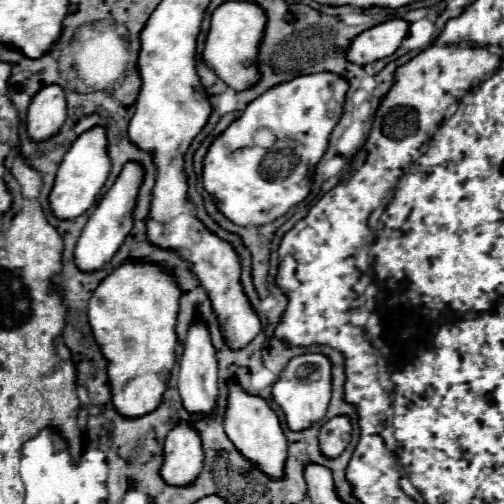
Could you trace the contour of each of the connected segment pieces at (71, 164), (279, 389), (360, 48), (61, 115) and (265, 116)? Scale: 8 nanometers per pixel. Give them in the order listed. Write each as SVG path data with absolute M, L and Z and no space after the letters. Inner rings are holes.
M91 128L91 132L83 132L83 136L77 136L75 144L71 144L67 156L59 164L55 186L49 196L53 214L57 218L81 216L87 208L95 204L97 194L109 176L109 170L111 170L111 158L109 158L107 132L103 132L103 128Z
M299 354L291 358L273 386L273 398L283 408L291 430L303 430L319 422L331 400L331 360L325 354Z
M393 18L355 36L347 56L355 64L381 60L395 54L395 50L403 44L407 36L409 36L409 22L403 18Z
M59 84L43 86L29 104L27 114L27 132L33 140L45 140L59 132L65 122L65 92Z
M331 72L297 76L253 100L241 118L213 140L203 160L203 184L229 220L241 226L261 226L277 220L307 198L315 166L325 154L329 136L341 118L347 90L347 80L331 76ZM261 128L275 134L273 146L263 148L255 144L255 134Z

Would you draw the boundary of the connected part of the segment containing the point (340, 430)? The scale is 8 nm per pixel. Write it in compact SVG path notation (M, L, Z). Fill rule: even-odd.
M335 416L335 418L327 420L327 424L323 424L323 428L321 428L319 440L321 440L321 452L327 458L339 456L351 442L351 418Z

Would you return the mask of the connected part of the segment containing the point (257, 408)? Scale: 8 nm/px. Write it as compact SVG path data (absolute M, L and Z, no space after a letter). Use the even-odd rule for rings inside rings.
M231 378L227 380L227 410L225 410L225 432L235 448L257 464L259 470L271 478L283 476L283 464L287 458L287 438L281 430L279 418L269 402L257 394L249 394L243 386Z

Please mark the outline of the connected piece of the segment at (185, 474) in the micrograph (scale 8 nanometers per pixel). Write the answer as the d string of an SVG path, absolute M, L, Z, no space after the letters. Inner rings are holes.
M179 420L165 440L165 462L161 468L161 476L167 484L187 486L197 478L201 468L201 438L187 420Z

